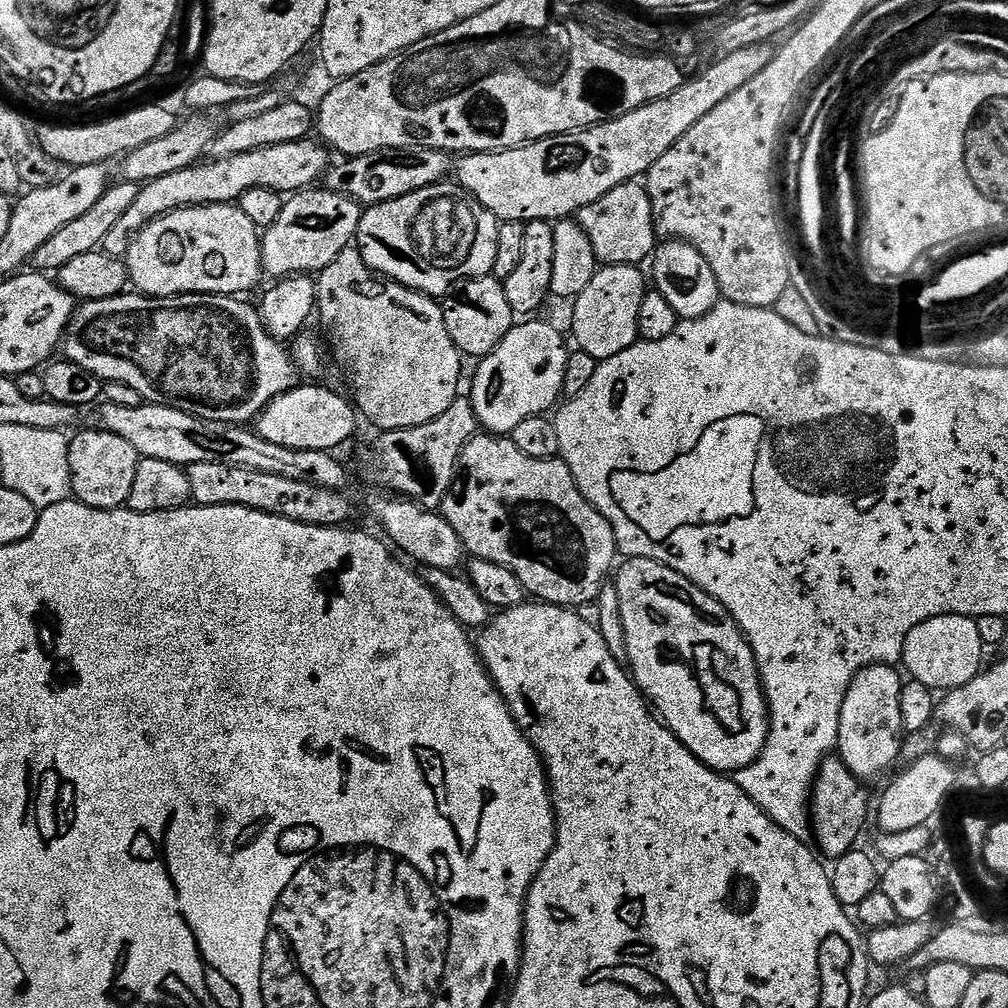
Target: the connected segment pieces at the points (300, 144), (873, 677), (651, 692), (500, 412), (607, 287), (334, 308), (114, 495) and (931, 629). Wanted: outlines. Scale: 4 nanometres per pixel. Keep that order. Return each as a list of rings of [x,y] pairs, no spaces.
[[[315,139],[295,140],[269,148],[259,148],[246,154],[238,154],[221,160],[209,159],[209,164],[197,162],[191,168],[183,168],[166,178],[152,180],[141,187],[138,198],[127,208],[126,214],[106,234],[102,250],[111,256],[127,257],[134,234],[141,232],[167,212],[179,208],[195,208],[202,204],[230,204],[239,201],[246,190],[269,188],[281,194],[295,194],[311,189],[330,167],[330,152]]]
[[[875,664],[863,668],[850,682],[842,702],[836,746],[838,759],[859,780],[871,782],[883,772],[891,773],[896,759],[901,759],[906,733],[902,726],[902,676],[890,664]]]
[[[650,558],[625,559],[615,573],[614,584],[615,580],[616,596],[620,599],[620,624],[624,627],[624,648],[628,651],[626,664],[645,700],[654,702],[663,724],[708,768],[735,774],[750,766],[766,746],[768,700],[764,696],[754,650],[732,615],[713,596],[694,586],[694,582]]]
[[[540,318],[517,323],[502,343],[477,363],[480,365],[476,368],[470,393],[472,409],[477,425],[497,438],[507,437],[514,426],[526,422],[526,418],[551,413],[564,396],[569,341],[566,336],[564,341],[563,334],[554,325],[536,319]]]
[[[605,264],[597,267],[590,286],[575,297],[572,308],[572,336],[575,347],[590,354],[595,360],[609,360],[614,354],[633,347],[637,343],[638,313],[642,307],[642,298],[646,291],[646,276],[634,264]]]
[[[349,246],[346,250],[342,250],[342,254],[338,254],[338,258],[334,258],[334,262],[330,262],[330,266],[326,266],[318,273],[316,307],[318,309],[318,320],[320,316],[320,324],[324,327],[329,342],[332,343],[332,352],[336,355],[337,362],[348,371],[348,384],[352,387],[353,393],[351,392],[351,395],[354,397],[355,407],[358,409],[359,415],[363,419],[365,416],[374,427],[380,428],[379,430],[384,432],[397,432],[399,428],[413,428],[414,426],[429,424],[434,418],[446,414],[446,410],[450,410],[450,406],[458,399],[459,392],[456,391],[460,388],[462,353],[456,349],[450,334],[446,330],[443,307],[431,296],[425,296],[422,292],[415,292],[412,288],[397,284],[395,280],[378,278],[377,273],[366,266],[359,248]]]
[[[103,430],[80,432],[67,445],[70,454],[70,474],[72,475],[72,496],[81,504],[91,508],[123,508],[130,498],[134,486],[134,474],[138,474],[141,456],[118,434]]]
[[[935,616],[910,630],[904,643],[902,668],[911,679],[933,690],[966,686],[982,670],[986,645],[978,634],[976,620],[970,616]]]

